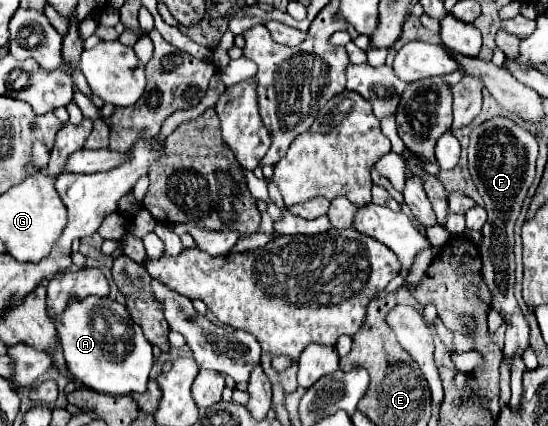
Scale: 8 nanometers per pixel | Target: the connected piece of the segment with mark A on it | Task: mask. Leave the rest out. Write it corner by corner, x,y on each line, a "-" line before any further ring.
86,297
82,303
70,303
56,319
66,367
78,383
98,393
128,395
144,393
152,369
152,345
142,335
140,325
132,321
126,307
110,297

